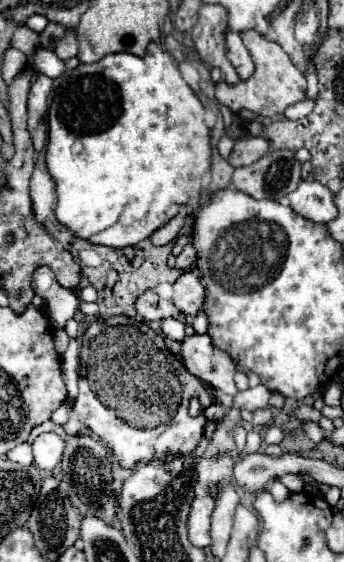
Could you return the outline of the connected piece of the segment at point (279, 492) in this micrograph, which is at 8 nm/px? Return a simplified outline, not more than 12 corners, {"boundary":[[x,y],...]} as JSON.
{"boundary":[[278,480],[268,484],[268,492],[276,502],[290,496],[288,488]]}

